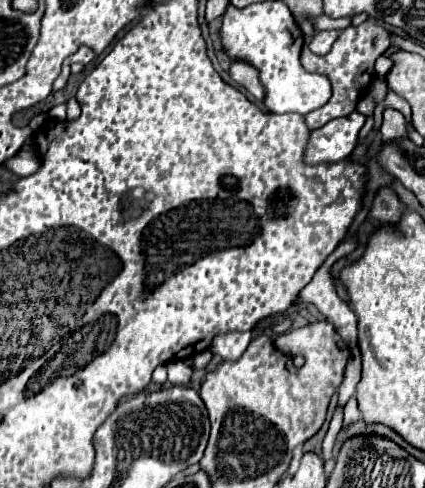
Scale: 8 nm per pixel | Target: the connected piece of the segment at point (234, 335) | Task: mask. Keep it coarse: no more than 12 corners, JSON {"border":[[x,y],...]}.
{"border":[[251,332],[215,336],[209,350],[235,361],[251,341]]}

